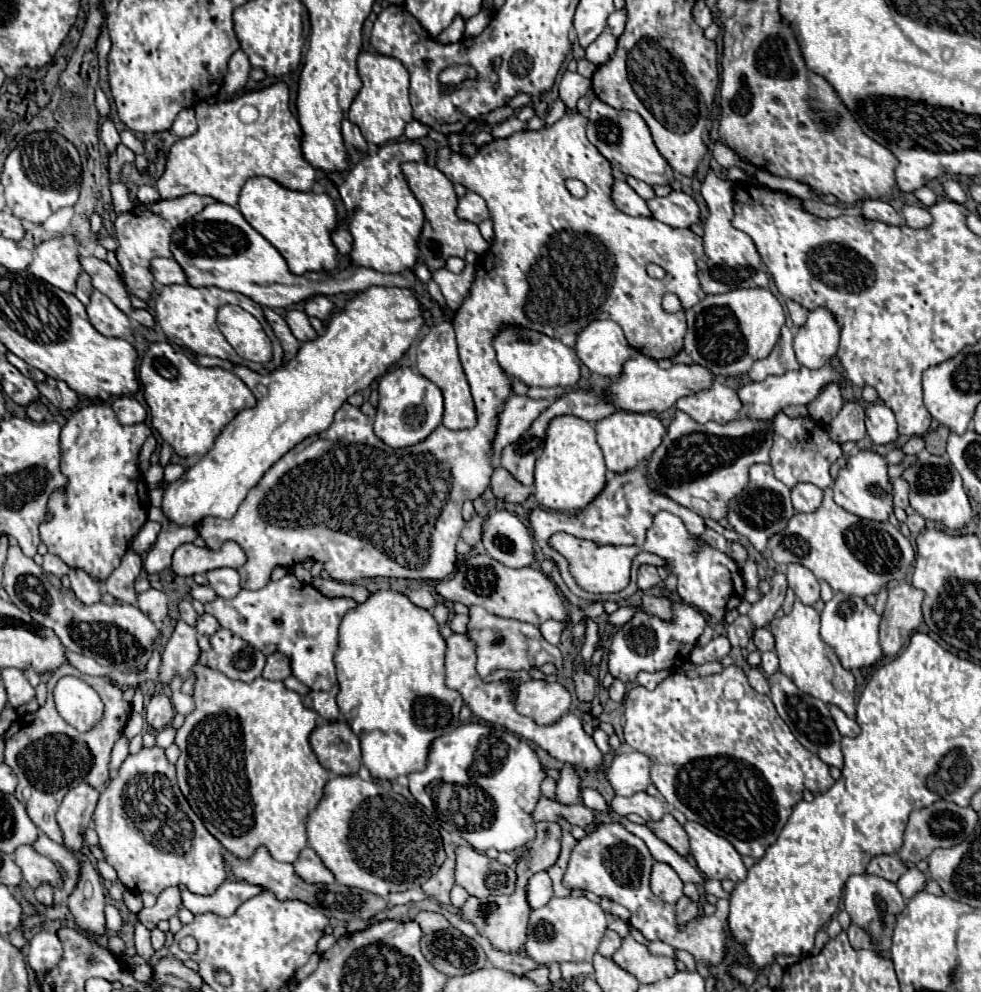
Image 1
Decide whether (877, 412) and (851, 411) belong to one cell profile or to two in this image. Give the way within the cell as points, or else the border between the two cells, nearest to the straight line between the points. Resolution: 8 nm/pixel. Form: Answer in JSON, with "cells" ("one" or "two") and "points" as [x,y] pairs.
{"cells":"two","points":[[864,404],[864,422],[866,425],[867,439]]}

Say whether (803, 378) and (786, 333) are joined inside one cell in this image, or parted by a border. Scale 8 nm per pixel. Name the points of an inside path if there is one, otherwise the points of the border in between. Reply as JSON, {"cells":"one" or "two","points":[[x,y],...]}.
{"cells":"two","points":[[752,382],[764,381],[771,375],[785,375],[789,371],[796,371],[800,366]]}

